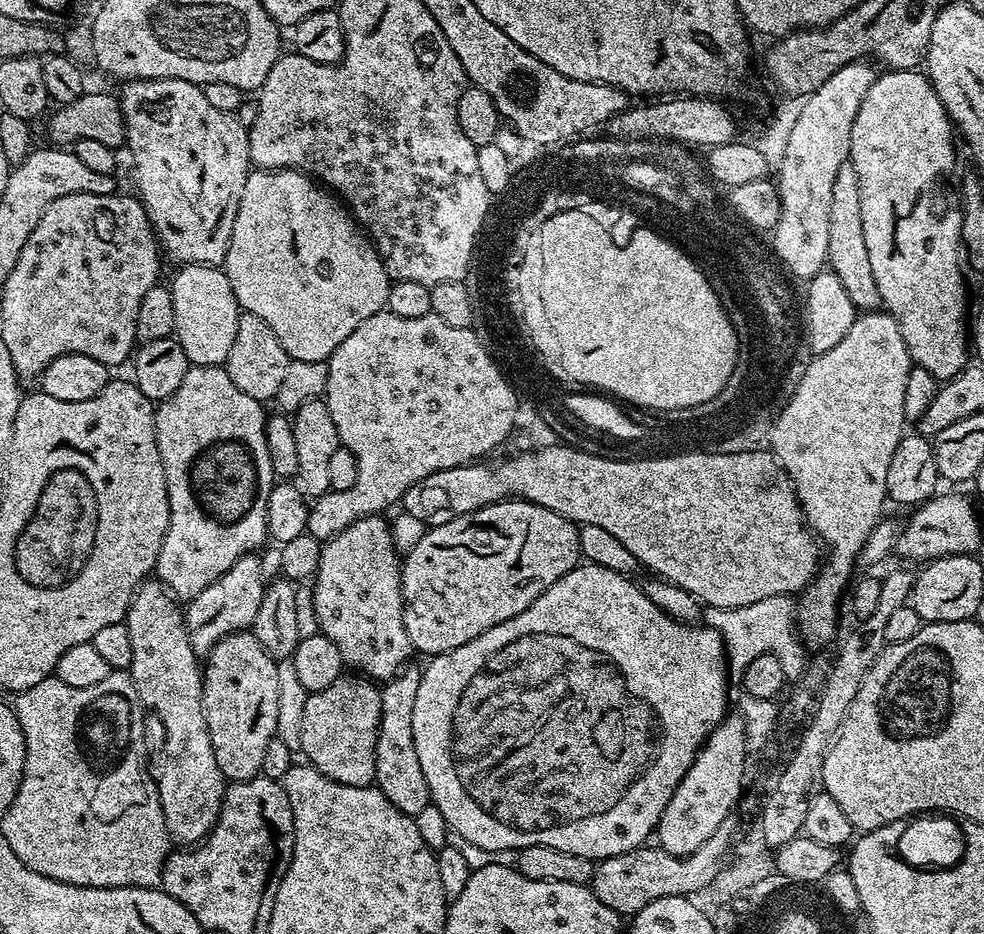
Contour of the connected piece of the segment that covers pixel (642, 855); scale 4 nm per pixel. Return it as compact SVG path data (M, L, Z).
M729 818L688 856L675 856L659 846L641 846L626 854L614 854L610 858L599 861L592 869L590 887L598 902L610 906L622 918L637 916L650 902L658 902L658 898L674 898L689 896L694 890L713 883L720 869L725 866L730 856L730 849L738 836L735 819Z

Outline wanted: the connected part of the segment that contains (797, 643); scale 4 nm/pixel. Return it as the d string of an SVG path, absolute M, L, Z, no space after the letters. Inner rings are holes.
M792 596L762 598L762 602L750 602L750 606L723 608L707 606L703 609L702 620L709 628L720 635L726 653L726 668L729 673L740 674L754 658L762 654L774 654L786 670L789 678L796 678L805 671L805 645L802 643L796 626L797 601Z

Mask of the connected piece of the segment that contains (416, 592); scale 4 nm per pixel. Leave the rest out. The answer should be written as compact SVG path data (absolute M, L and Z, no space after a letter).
M505 498L497 504L479 508L470 514L455 516L452 520L445 520L429 527L425 531L424 537L418 542L418 546L414 546L403 557L400 570L400 589L404 599L406 634L410 638L413 649L417 653L425 652L425 657L428 658L440 656L442 653L454 650L458 646L466 646L466 642L478 638L478 634L482 634L502 622L514 618L514 614L522 614L522 610L526 610L526 606L530 606L530 602L534 602L534 598L538 598L543 592L550 590L550 586L554 586L554 582L558 582L558 578L562 578L581 563L582 557L578 546L579 533L579 527L573 524L572 521L562 518L562 514L554 514L554 510L546 510L546 506L531 504L529 500L515 498Z

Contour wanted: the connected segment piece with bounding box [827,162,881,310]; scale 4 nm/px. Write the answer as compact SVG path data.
M851 162L842 165L838 169L838 175L834 177L827 267L838 278L838 282L842 282L843 289L857 310L876 310L881 307L878 282L874 282L870 253L866 251L866 234L862 234L862 196L858 173L854 171Z

